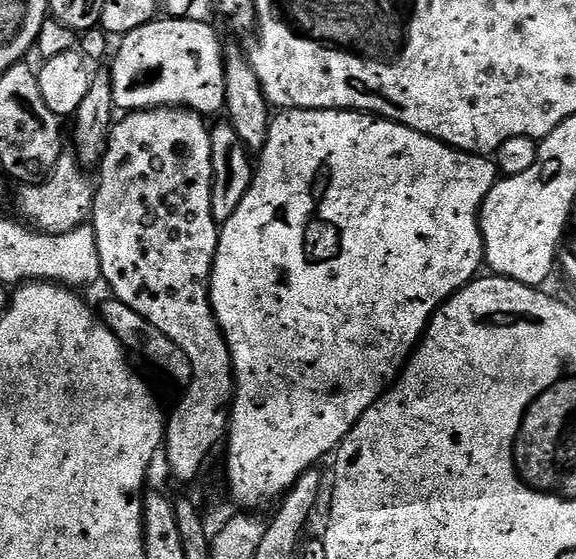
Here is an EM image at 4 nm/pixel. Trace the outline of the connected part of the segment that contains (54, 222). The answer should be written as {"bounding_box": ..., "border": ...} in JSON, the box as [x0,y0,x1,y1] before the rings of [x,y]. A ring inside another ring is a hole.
{"bounding_box":[19,154,96,236],"border":[[[64,154],[47,180],[39,184],[25,184],[19,192],[19,212],[32,229],[49,236],[60,236],[69,230],[88,223],[91,207],[95,201],[96,185],[83,172],[74,155]]]}

